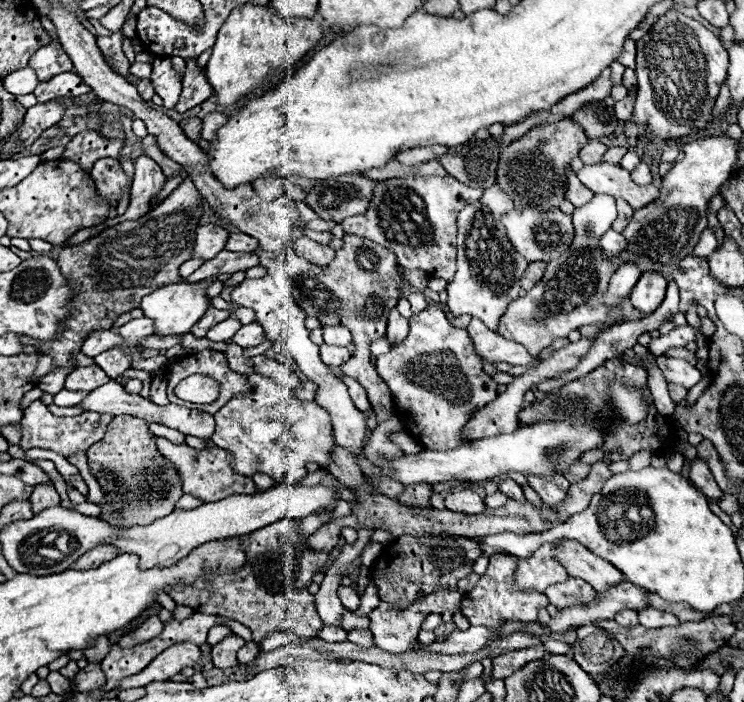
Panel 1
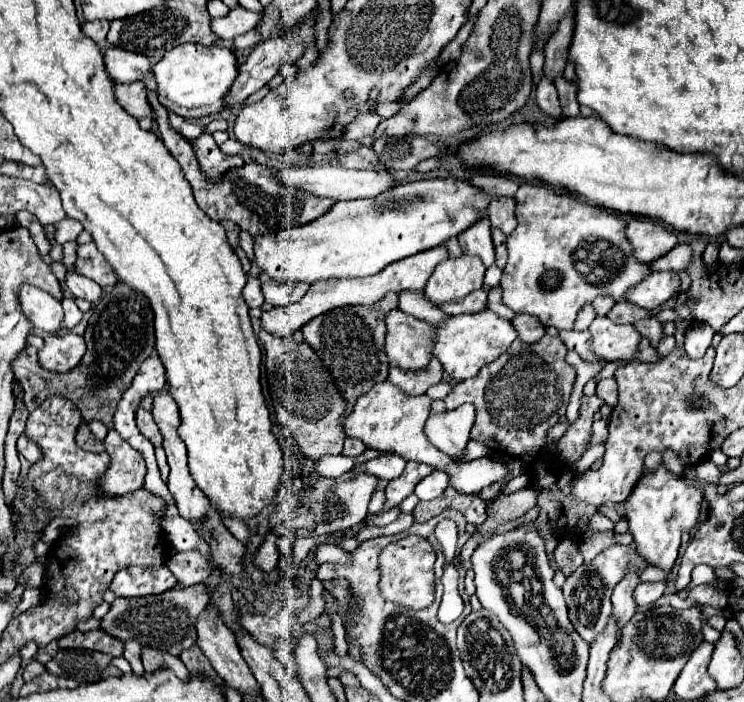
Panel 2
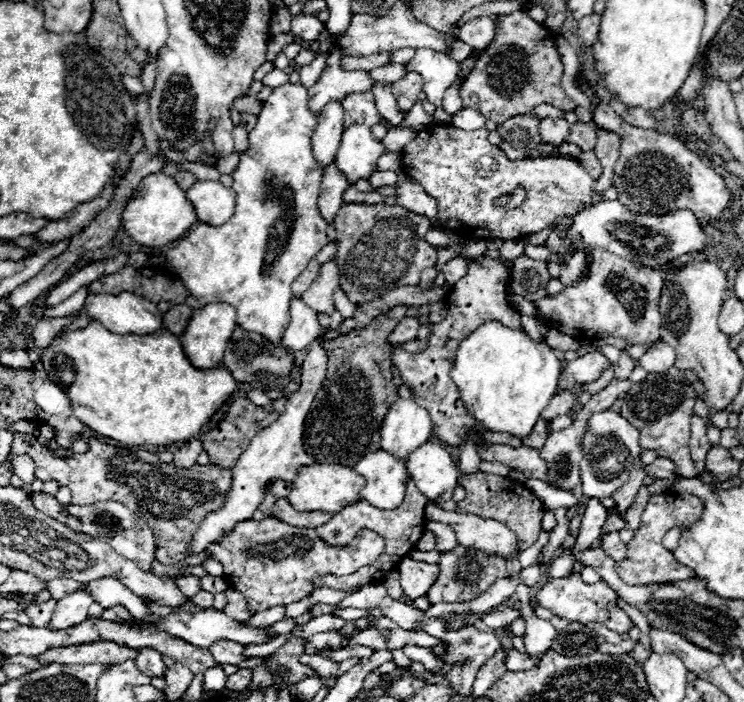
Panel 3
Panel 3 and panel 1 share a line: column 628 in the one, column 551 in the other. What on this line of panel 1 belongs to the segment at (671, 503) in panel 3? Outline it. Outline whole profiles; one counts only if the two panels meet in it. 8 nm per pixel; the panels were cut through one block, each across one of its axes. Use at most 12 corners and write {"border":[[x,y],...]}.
{"border":[[562,540],[516,558],[514,590],[544,592],[570,578],[556,560]]}

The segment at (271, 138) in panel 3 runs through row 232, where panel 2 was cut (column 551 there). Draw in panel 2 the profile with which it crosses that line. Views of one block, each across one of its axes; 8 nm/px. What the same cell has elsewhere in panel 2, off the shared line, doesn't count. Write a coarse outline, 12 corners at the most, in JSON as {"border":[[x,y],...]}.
{"border":[[532,182],[502,302],[570,330],[650,274],[618,214]]}

